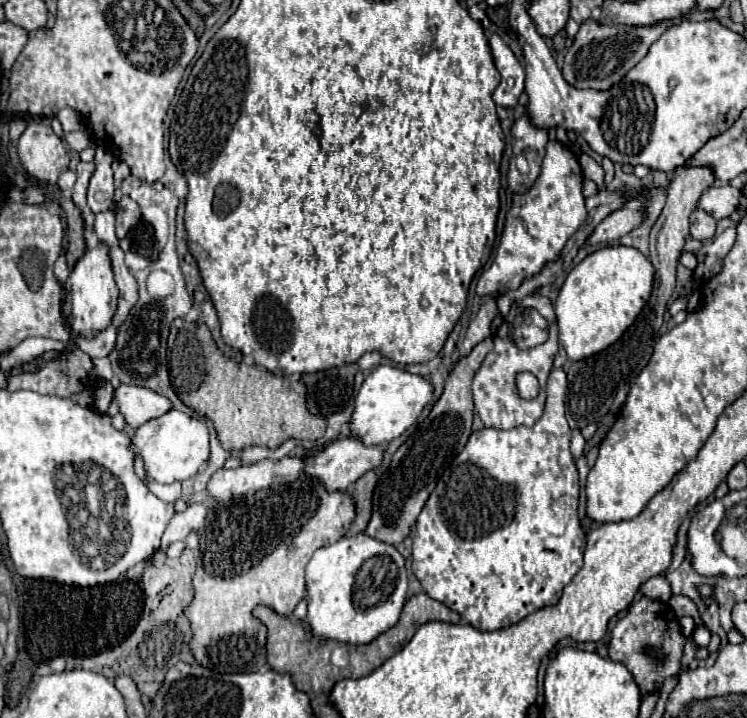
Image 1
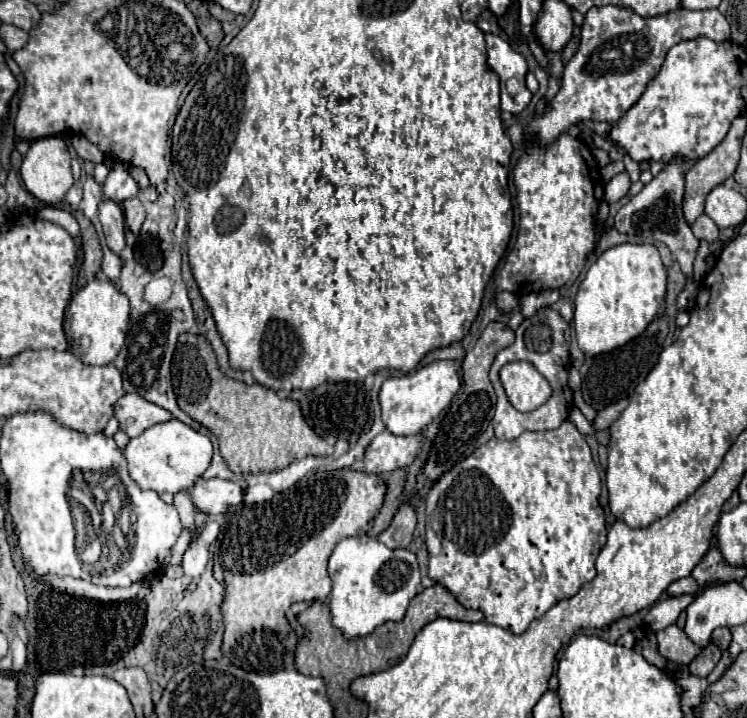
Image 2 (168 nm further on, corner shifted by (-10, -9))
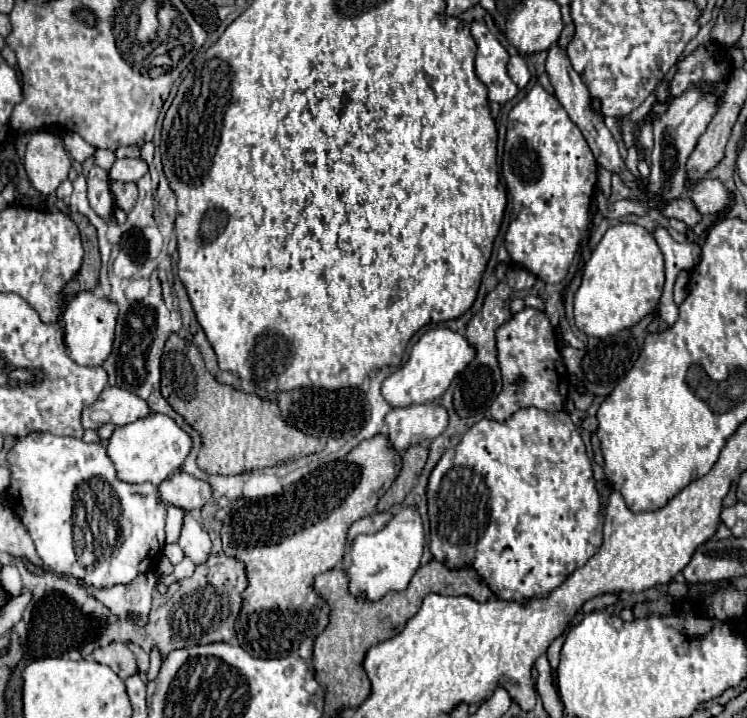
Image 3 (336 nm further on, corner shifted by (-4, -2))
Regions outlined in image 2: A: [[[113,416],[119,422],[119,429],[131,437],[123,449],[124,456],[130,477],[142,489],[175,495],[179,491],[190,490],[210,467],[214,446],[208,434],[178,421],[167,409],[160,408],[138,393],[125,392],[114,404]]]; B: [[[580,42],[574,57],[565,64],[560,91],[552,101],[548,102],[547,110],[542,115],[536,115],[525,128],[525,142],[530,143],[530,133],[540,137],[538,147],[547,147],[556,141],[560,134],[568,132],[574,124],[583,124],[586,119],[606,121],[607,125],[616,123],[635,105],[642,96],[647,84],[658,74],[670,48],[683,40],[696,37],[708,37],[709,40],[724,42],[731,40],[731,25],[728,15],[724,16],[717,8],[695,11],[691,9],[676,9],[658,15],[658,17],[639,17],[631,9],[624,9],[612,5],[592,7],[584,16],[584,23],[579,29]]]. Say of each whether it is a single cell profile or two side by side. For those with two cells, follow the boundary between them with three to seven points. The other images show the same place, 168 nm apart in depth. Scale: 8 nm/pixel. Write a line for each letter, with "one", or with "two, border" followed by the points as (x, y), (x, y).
A: two, border (173, 418), (152, 424), (131, 438)
B: one

